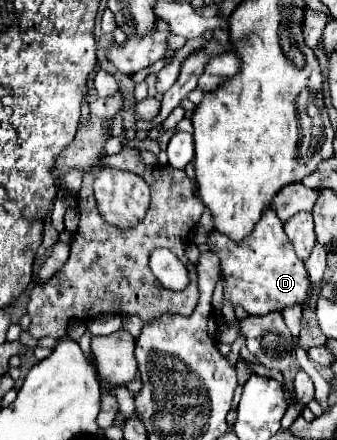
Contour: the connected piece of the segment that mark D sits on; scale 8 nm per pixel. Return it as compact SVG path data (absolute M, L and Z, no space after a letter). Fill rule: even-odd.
M273 208L263 210L263 218L255 224L255 230L247 238L243 238L241 242L233 242L225 234L213 230L207 236L207 248L211 252L215 252L221 260L221 272L225 276L225 298L231 300L235 306L245 308L245 312L249 312L249 314L267 314L271 310L283 310L287 306L305 304L309 300L311 282L309 282L307 270L303 266L303 260L297 258L285 230L283 230L283 222L277 218Z

